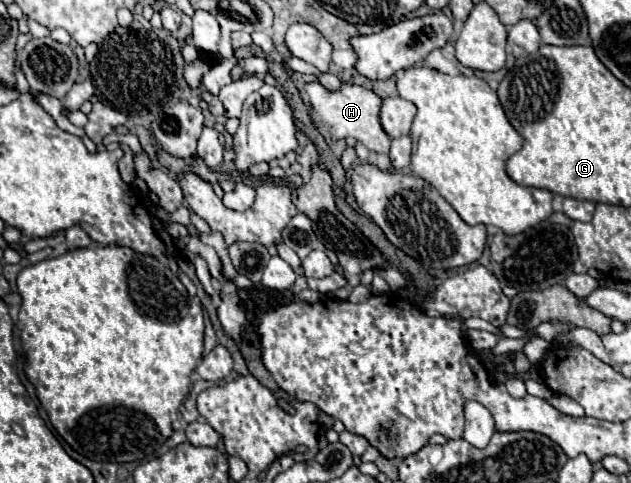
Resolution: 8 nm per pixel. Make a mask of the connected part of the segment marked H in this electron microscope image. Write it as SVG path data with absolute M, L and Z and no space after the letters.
M309 81L303 85L301 97L307 107L311 107L311 117L321 133L329 133L331 139L347 139L355 137L359 143L363 143L369 151L375 153L389 153L391 139L381 129L379 123L379 109L381 109L381 97L377 97L371 89L353 85L353 83L341 83L337 91L329 91L319 81Z

